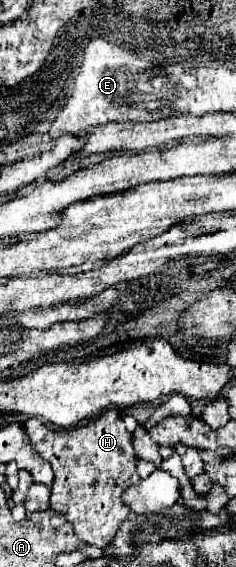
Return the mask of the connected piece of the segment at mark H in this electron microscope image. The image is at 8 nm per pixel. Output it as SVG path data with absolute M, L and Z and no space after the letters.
M110 408L104 416L88 420L72 428L48 428L38 418L30 418L24 430L34 450L52 464L54 486L50 494L50 508L62 514L86 544L106 548L112 544L120 524L128 516L128 508L120 500L124 488L140 480L136 472L136 452L132 448L132 434L124 428L120 414Z

